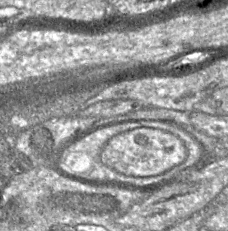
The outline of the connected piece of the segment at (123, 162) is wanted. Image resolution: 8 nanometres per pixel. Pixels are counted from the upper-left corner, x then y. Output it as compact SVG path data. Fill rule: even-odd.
M139 127L113 136L103 147L101 157L107 166L124 175L149 177L180 165L187 157L187 149L184 142L170 132Z

